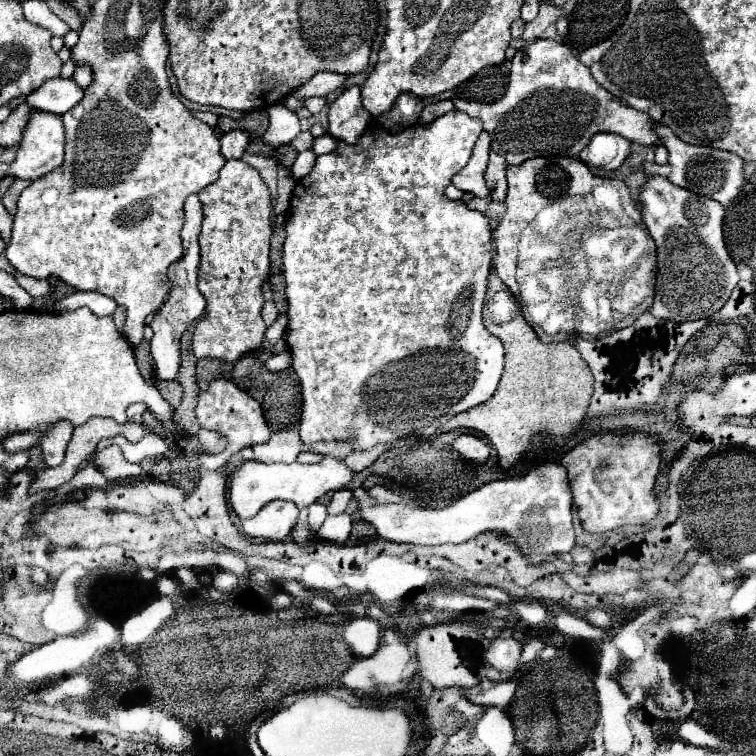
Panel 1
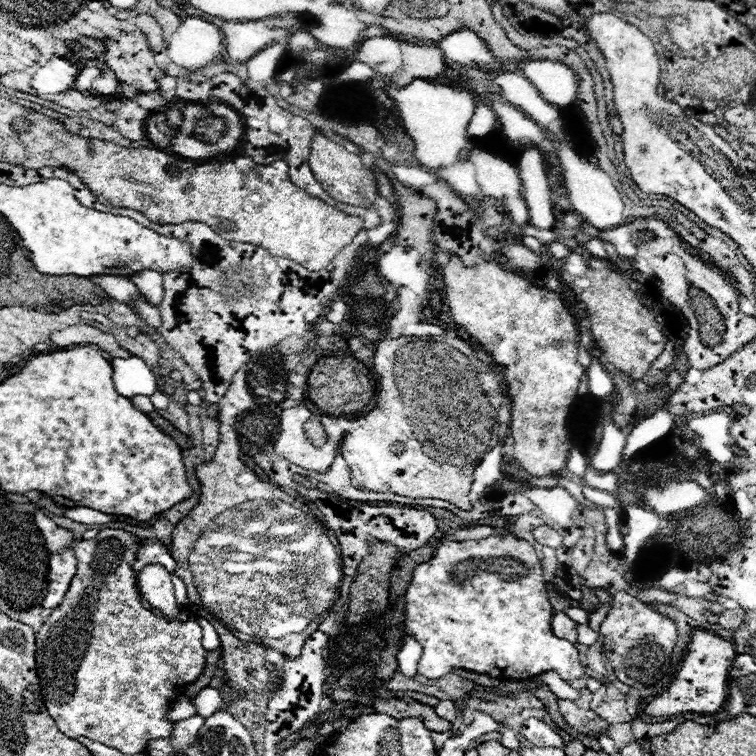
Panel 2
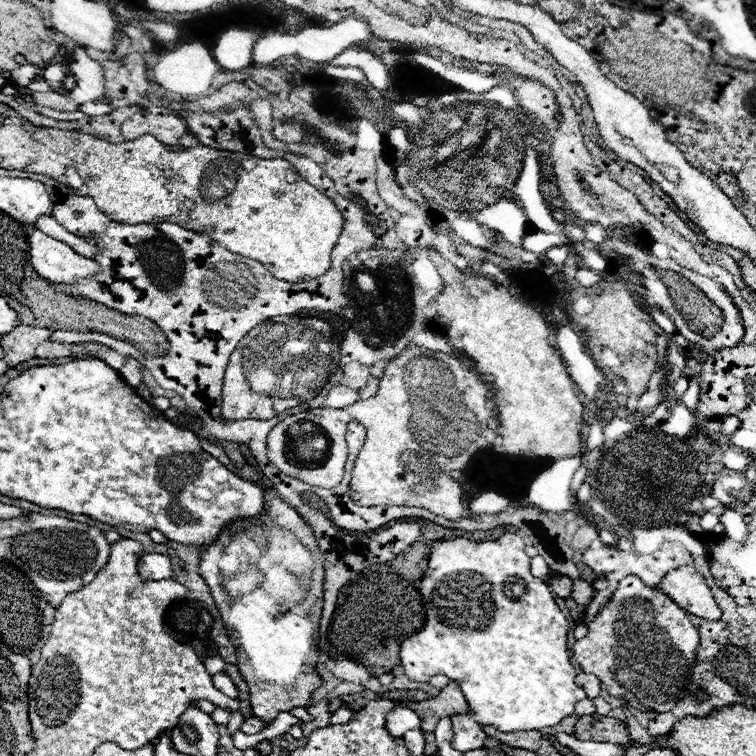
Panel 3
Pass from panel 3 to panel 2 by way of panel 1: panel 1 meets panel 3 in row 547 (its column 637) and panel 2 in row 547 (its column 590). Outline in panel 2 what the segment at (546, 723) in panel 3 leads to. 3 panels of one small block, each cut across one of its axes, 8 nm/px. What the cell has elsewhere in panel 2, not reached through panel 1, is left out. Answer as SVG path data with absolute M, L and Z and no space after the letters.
M512 534L440 544L428 562L422 562L418 564L418 568L414 568L412 584L406 590L404 626L406 634L414 636L422 644L418 674L426 678L440 678L456 668L472 670L476 674L490 674L496 678L508 678L508 680L530 680L550 670L558 672L558 676L566 682L586 678L586 670L580 664L578 650L572 644L576 642L576 622L572 622L564 612L552 614L552 606L546 594L546 584L542 582L540 560L530 542L516 538Z

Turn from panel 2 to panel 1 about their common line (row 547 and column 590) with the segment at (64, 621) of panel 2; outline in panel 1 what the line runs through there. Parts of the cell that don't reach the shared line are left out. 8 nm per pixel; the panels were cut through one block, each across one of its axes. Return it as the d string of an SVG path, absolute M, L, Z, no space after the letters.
M552 38L534 40L516 52L512 58L510 86L500 100L484 104L460 98L456 110L484 122L484 130L492 134L492 150L502 154L508 164L518 164L538 154L578 156L598 132L614 132L638 144L658 144L650 130L652 118L616 102L608 90L596 84L588 66L566 44Z

